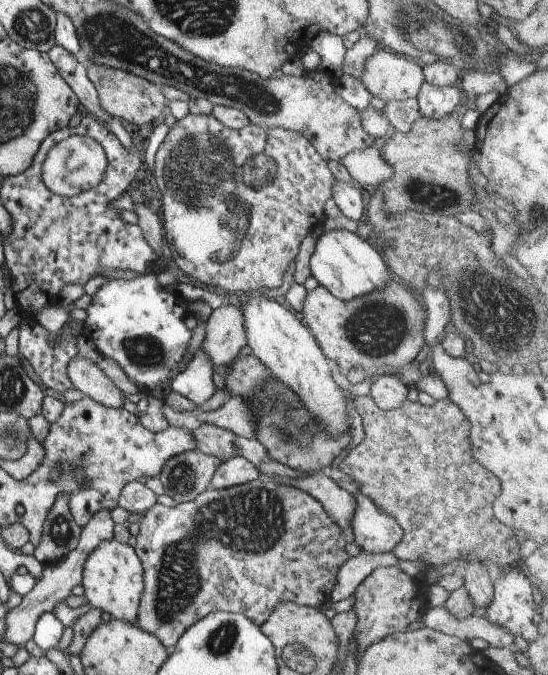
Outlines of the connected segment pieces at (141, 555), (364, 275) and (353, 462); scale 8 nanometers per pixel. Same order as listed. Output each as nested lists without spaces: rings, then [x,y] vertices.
[[[259,480],[231,486],[225,489],[206,489],[193,500],[177,503],[173,508],[166,508],[161,504],[155,504],[139,518],[140,530],[135,536],[135,546],[132,550],[137,556],[142,567],[142,592],[138,601],[136,611],[136,624],[140,630],[151,634],[164,648],[171,648],[177,643],[180,635],[190,628],[195,622],[204,618],[207,614],[217,613],[240,613],[252,624],[259,627],[272,609],[282,601],[288,601],[295,605],[306,605],[317,607],[325,605],[330,599],[339,568],[348,560],[348,553],[345,551],[345,538],[339,526],[327,515],[323,506],[315,501],[309,494],[294,487],[276,484],[272,480]]]
[[[327,224],[322,231],[309,256],[309,271],[318,285],[323,286],[332,296],[349,301],[383,287],[387,281],[393,281],[379,250],[371,248],[367,242],[347,230],[333,230]]]
[[[358,395],[353,398],[353,405],[355,412],[361,418],[363,425],[363,441],[357,444],[353,450],[348,450],[349,454],[345,456],[342,463],[338,464],[340,472],[345,473],[351,477],[355,484],[359,486],[359,492],[371,499],[371,501],[384,513],[390,515],[401,528],[401,541],[397,542],[394,548],[395,556],[397,559],[408,559],[414,562],[424,564],[426,568],[432,566],[441,566],[449,562],[455,562],[457,566],[471,567],[476,561],[483,564],[491,561],[499,570],[503,568],[517,566],[519,560],[519,546],[517,540],[514,538],[514,530],[509,529],[507,526],[501,525],[492,514],[493,502],[497,499],[500,492],[499,482],[493,477],[491,472],[488,472],[483,466],[473,459],[470,445],[468,442],[468,423],[459,411],[459,408],[450,402],[448,399],[438,399],[433,402],[431,406],[422,406],[421,402],[410,402],[405,400],[397,409],[382,410],[379,406],[373,403],[373,400],[367,395]]]

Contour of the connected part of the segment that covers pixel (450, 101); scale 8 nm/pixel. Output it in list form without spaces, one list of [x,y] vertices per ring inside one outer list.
[[[426,81],[421,84],[415,98],[420,115],[432,120],[440,120],[450,115],[459,103],[465,101],[457,84],[435,87]]]

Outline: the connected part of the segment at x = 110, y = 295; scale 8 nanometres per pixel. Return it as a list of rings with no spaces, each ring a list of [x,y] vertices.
[[[143,274],[134,280],[109,279],[91,296],[80,335],[89,339],[99,354],[113,360],[140,391],[150,392],[167,377],[175,378],[187,366],[182,364],[192,336],[191,330],[185,328],[184,321],[189,314],[187,308],[187,301],[179,294],[170,293],[167,288],[157,284],[155,274]]]

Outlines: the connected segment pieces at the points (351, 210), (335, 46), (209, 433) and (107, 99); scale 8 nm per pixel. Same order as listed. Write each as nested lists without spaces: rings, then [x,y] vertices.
[[[335,181],[332,185],[330,199],[341,211],[342,216],[358,223],[363,216],[363,207],[366,205],[365,193],[366,191],[357,185],[351,186],[345,182]]]
[[[320,31],[309,43],[309,49],[319,56],[319,65],[316,74],[327,72],[334,79],[338,79],[344,61],[346,49],[343,47],[342,38]]]
[[[204,423],[190,434],[196,443],[195,449],[201,453],[219,458],[221,461],[238,456],[232,446],[235,436],[229,430]]]
[[[93,62],[87,66],[86,76],[95,88],[99,107],[111,117],[122,118],[131,124],[141,126],[151,122],[157,116],[167,113],[168,100],[161,95],[159,87],[139,76]]]

